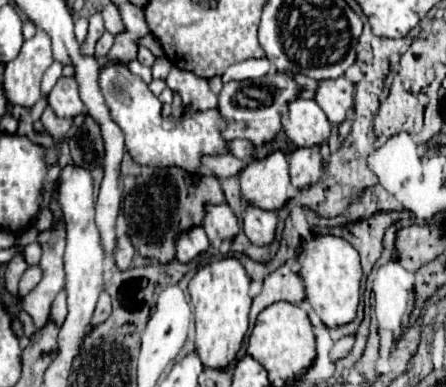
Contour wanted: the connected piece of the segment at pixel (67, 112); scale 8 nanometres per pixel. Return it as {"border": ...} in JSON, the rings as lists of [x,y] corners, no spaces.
{"border":[[[61,76],[47,98],[49,98],[49,106],[55,110],[57,116],[73,118],[73,116],[85,112],[85,106],[79,98],[79,84],[73,76],[69,76],[69,78]]]}

